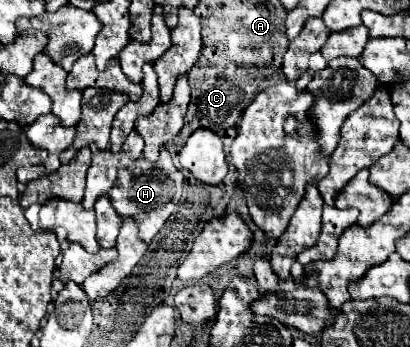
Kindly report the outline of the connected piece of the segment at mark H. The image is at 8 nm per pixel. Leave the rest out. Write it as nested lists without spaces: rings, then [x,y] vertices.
[[[163,148],[161,156],[155,164],[147,162],[145,158],[139,158],[135,162],[135,168],[123,168],[119,172],[117,184],[113,186],[109,200],[115,208],[115,212],[123,218],[135,218],[139,226],[139,238],[149,244],[153,236],[163,228],[167,218],[173,214],[175,206],[181,202],[181,192],[183,192],[183,174],[175,168],[169,152]]]

